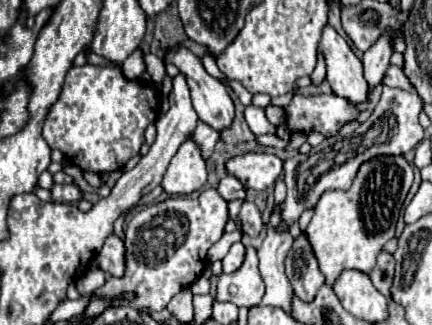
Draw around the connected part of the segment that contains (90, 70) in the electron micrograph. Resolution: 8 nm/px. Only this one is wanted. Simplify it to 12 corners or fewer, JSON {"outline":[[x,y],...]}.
{"outline":[[74,66],[42,136],[96,174],[140,154],[154,84]]}

